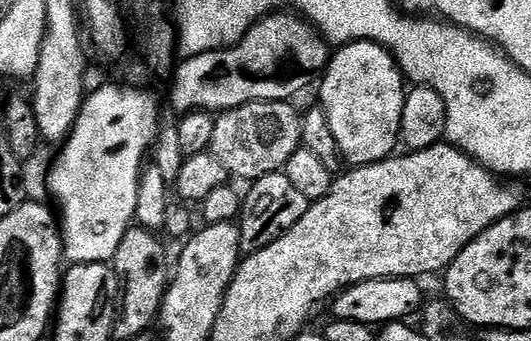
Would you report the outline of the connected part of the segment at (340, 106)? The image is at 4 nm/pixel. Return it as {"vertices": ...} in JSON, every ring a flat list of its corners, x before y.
{"vertices":[[370,40,341,45,331,55,320,77,321,84,320,106,326,111,332,134,336,134,338,149,351,165,375,164,395,155,408,84,387,48]]}

